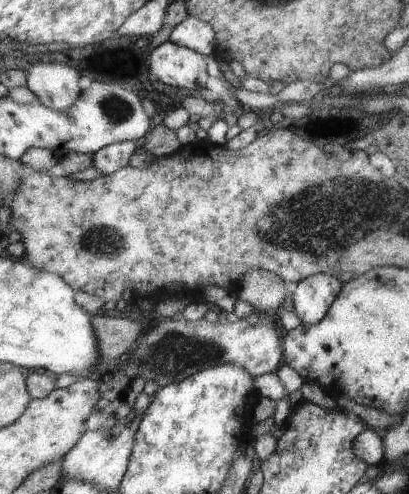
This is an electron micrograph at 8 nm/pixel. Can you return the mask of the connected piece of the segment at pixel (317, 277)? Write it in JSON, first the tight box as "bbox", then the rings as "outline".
{"bbox":[293,274,343,326],"outline":[[[313,274],[293,286],[293,302],[297,317],[308,326],[322,322],[338,298],[343,280],[333,274]]]}

